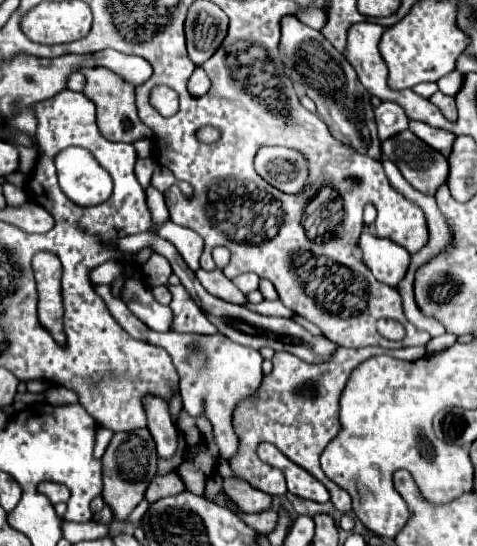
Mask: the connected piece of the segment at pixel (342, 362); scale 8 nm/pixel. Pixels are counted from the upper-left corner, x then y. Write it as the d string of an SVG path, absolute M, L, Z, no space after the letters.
M337 347L337 351L323 363L307 363L291 353L275 353L273 357L273 371L263 375L263 381L257 393L251 399L243 399L235 407L233 415L233 429L239 437L239 449L229 459L233 473L251 483L251 487L265 491L269 495L285 495L285 479L283 473L275 467L263 465L257 459L257 445L263 441L273 443L283 454L294 463L317 477L329 491L331 503L347 513L351 511L351 497L339 485L335 485L319 467L319 455L327 447L331 439L341 431L339 423L339 395L347 383L349 371L357 367L363 357L373 355L389 355L403 361L415 361L425 355L425 347L401 347L401 349L383 349L383 347L361 347L361 349L347 349Z

